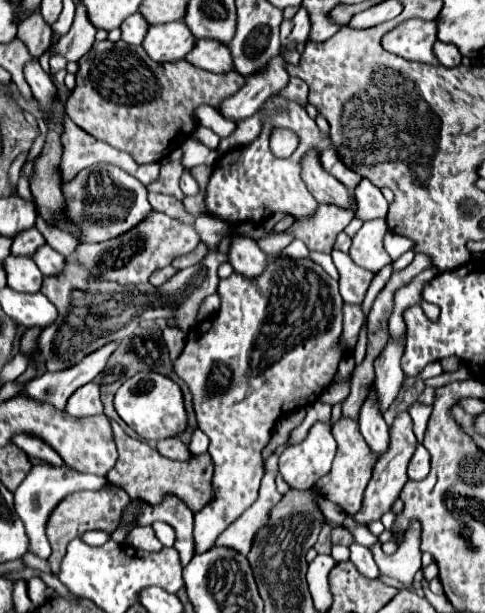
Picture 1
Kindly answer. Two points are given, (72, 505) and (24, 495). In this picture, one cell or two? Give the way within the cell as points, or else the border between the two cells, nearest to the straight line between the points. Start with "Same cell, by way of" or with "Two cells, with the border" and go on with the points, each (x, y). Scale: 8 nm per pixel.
Two cells, with the border (47, 559), (51, 555), (51, 545), (46, 535), (46, 525), (53, 510), (72, 493), (85, 490), (99, 491), (110, 485)

